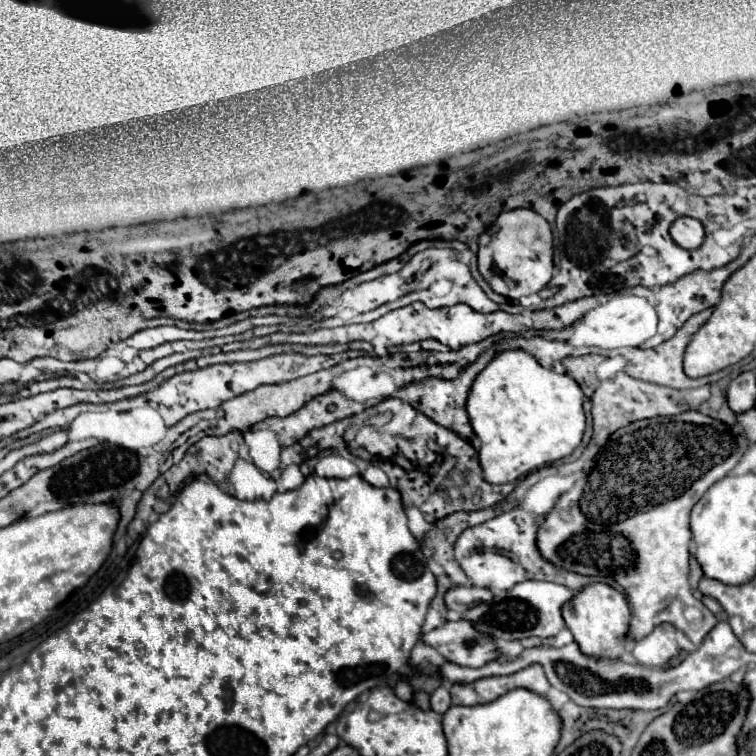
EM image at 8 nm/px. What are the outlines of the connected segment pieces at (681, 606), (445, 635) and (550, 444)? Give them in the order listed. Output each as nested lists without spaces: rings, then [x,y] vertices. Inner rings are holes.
[[[693,410],[677,416],[639,420],[617,430],[611,434],[607,446],[599,452],[593,472],[587,478],[577,480],[571,490],[561,494],[553,510],[545,516],[537,530],[539,554],[559,570],[595,576],[621,586],[629,596],[633,612],[629,632],[631,638],[639,640],[655,626],[669,622],[677,630],[683,630],[689,640],[699,646],[717,624],[717,618],[705,608],[703,630],[693,630],[685,618],[687,606],[699,606],[689,586],[689,512],[717,480],[727,476],[735,467],[741,456],[737,448],[737,436],[731,434],[731,428],[725,422]],[[613,538],[625,538],[627,548],[617,548],[611,542]]]
[[[469,620],[447,622],[421,638],[425,644],[437,648],[437,652],[455,664],[461,666],[483,666],[489,660],[497,658],[497,640],[489,634],[483,634]]]
[[[509,350],[495,356],[473,382],[467,412],[475,434],[481,438],[479,456],[483,478],[489,484],[513,482],[571,456],[585,432],[583,392],[579,384],[567,374],[543,368],[525,350]]]

